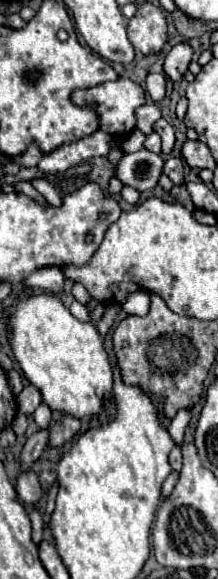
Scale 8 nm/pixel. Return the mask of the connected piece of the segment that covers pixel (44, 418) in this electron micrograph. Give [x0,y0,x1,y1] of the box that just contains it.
[33,404,51,428]

